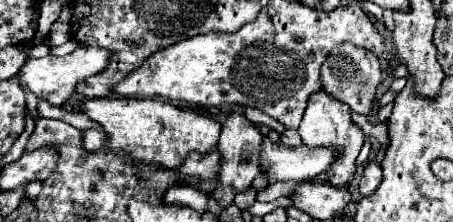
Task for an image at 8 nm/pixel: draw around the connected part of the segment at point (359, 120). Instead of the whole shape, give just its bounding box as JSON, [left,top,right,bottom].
[354,112,388,144]

